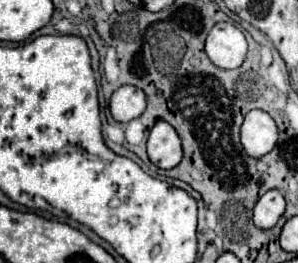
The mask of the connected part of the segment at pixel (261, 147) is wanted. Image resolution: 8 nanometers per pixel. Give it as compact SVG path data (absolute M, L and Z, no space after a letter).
M253 109L247 113L241 127L241 143L247 155L259 159L277 145L277 125L267 111Z

